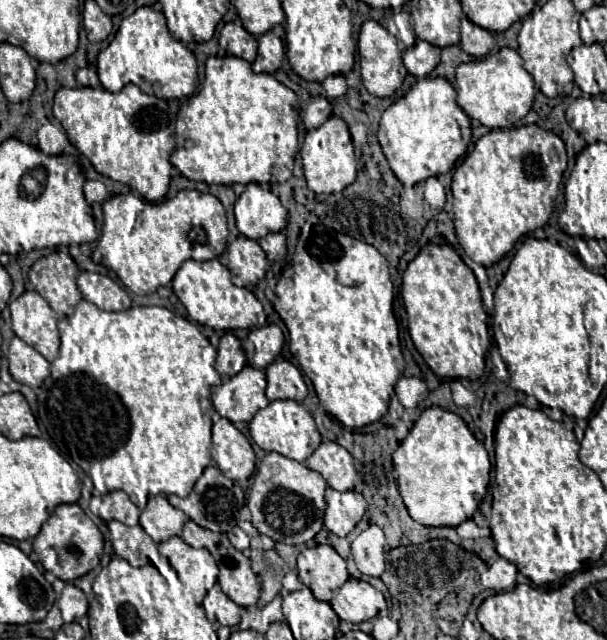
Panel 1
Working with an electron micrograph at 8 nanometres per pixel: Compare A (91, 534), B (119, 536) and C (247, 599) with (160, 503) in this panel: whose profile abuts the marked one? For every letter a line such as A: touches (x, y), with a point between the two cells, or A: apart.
A: apart
B: touches (146, 532)
C: touches (183, 527)

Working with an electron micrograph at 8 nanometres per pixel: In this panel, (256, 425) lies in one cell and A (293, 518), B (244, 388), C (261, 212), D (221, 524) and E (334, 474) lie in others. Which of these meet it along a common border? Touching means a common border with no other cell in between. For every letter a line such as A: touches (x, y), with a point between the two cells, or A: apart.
A: touches (286, 456)
B: touches (258, 410)
C: apart
D: apart
E: touches (313, 451)

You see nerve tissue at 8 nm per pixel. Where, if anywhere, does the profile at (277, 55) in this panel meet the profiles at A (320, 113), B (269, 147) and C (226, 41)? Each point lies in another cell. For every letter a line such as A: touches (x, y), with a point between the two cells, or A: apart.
A: apart
B: touches (261, 72)
C: touches (257, 50)

